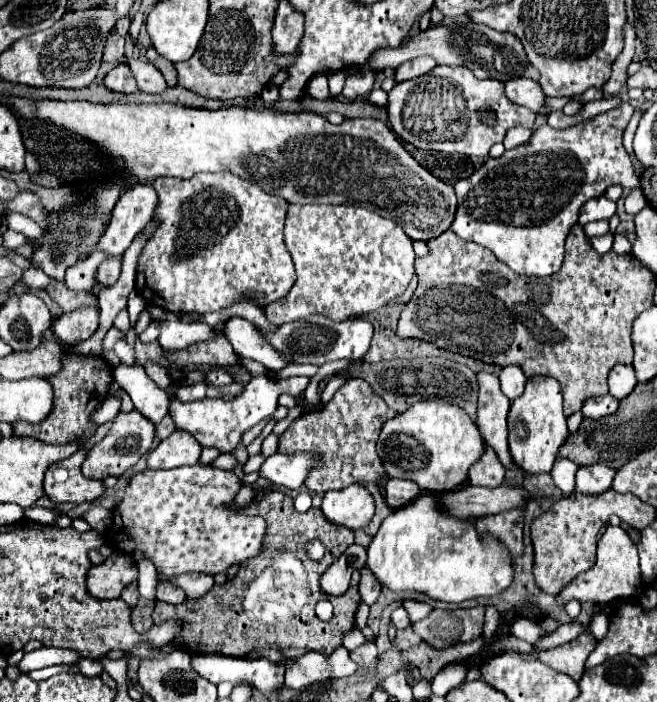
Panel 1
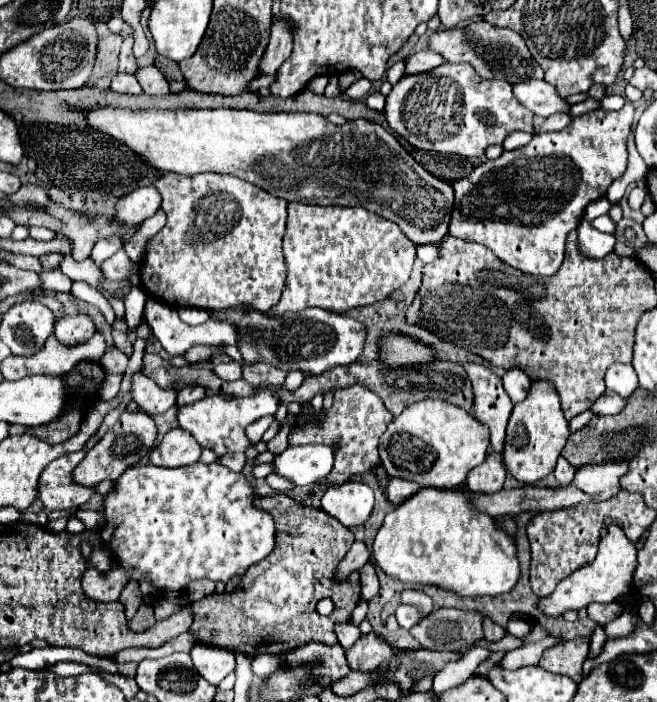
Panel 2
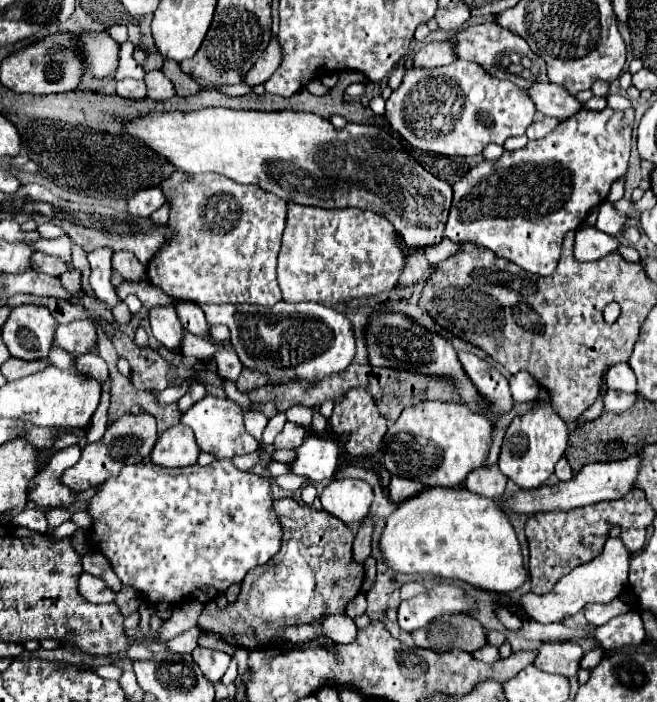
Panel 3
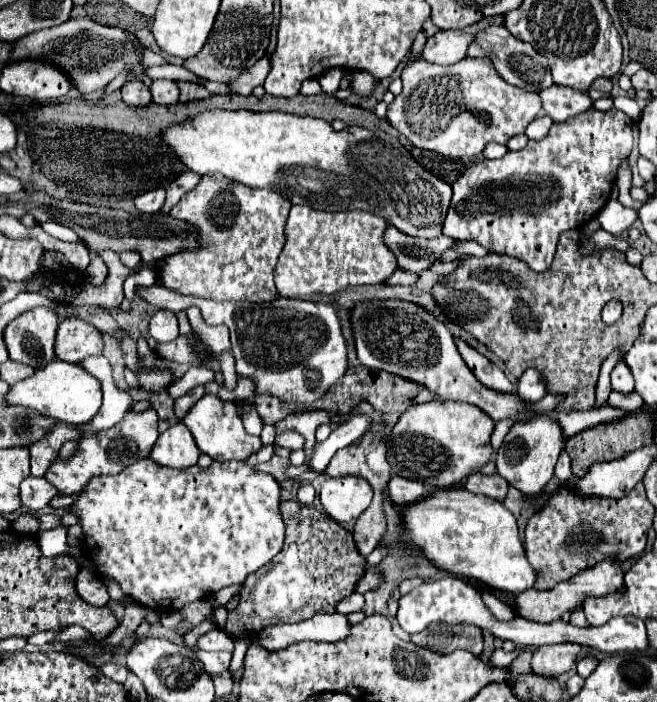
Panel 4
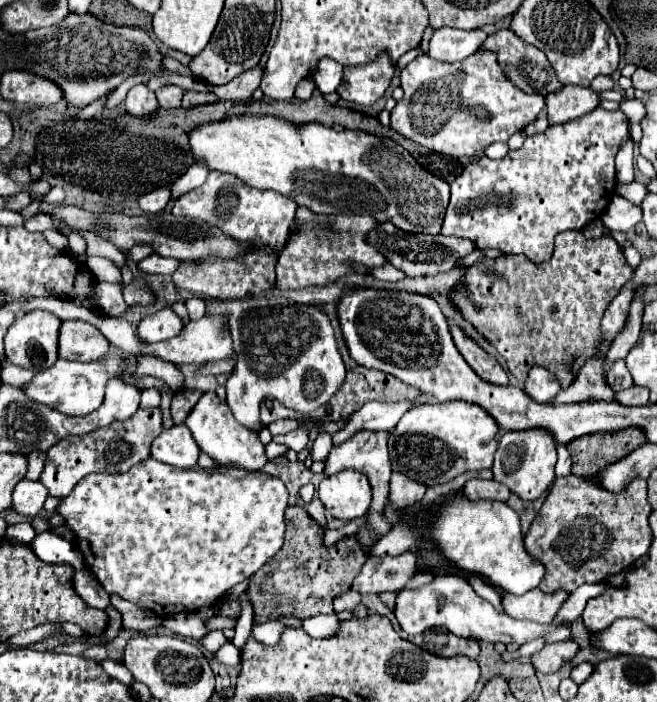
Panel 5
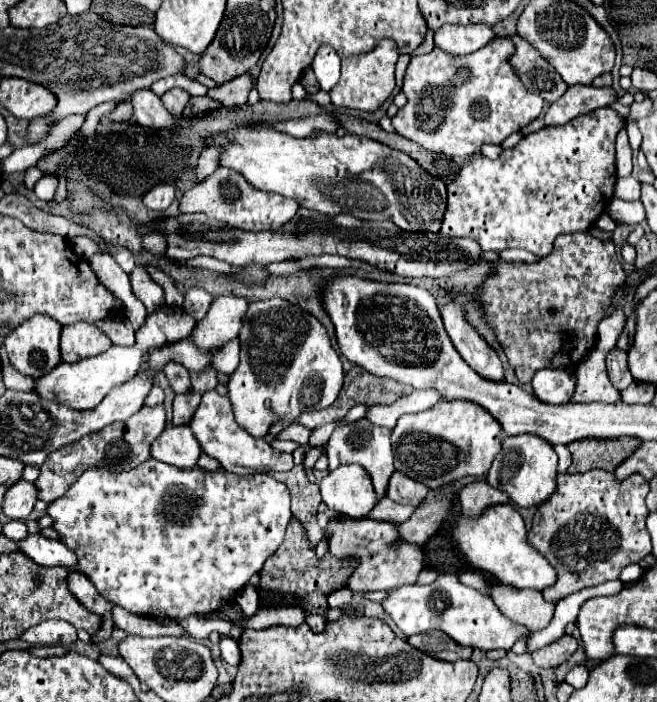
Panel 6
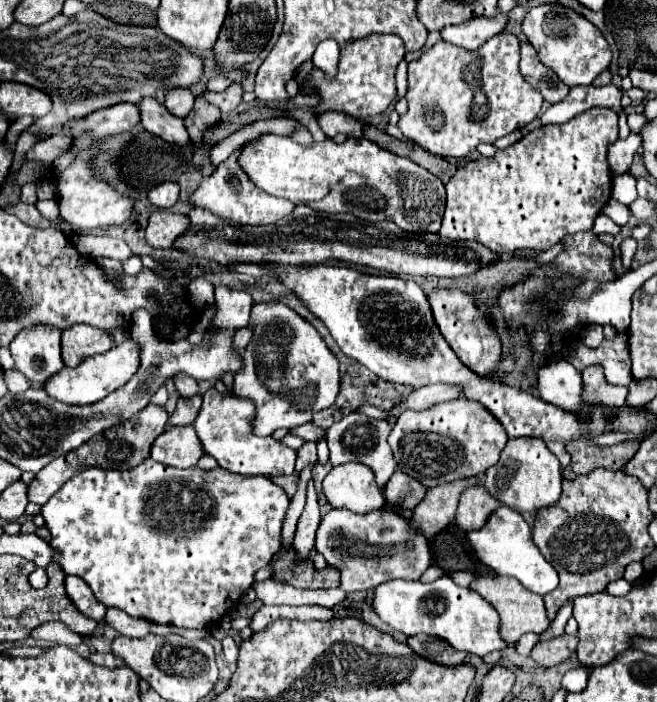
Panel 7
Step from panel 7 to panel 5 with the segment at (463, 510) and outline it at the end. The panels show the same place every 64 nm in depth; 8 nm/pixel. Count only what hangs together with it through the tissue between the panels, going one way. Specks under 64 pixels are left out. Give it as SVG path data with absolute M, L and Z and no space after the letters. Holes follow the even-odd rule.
M480 478L468 480L466 486L462 488L462 492L472 500L490 498L490 500L506 502L510 496L510 492L508 492L508 488L504 488L504 484L496 484L496 480L480 480Z

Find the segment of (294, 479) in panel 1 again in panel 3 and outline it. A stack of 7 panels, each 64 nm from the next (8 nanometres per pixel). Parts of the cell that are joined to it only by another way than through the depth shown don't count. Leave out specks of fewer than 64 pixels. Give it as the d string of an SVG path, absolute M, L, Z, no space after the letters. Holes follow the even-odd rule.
M306 436L304 442L294 450L296 458L288 464L288 468L292 474L304 476L308 484L332 480L336 464L340 460L342 444L344 444L342 438L336 440L336 438Z

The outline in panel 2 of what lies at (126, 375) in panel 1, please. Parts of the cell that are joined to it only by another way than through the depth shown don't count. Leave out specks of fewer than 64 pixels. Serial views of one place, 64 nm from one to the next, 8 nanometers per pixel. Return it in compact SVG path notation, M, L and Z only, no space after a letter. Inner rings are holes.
M140 370L132 374L132 388L130 388L132 400L138 404L138 408L150 416L164 414L168 408L176 404L176 390L164 390L156 382L152 382L148 376L144 376Z

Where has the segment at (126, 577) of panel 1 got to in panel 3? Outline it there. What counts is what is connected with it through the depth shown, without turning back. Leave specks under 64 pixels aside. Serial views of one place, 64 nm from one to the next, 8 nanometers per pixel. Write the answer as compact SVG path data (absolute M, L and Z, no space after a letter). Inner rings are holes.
M82 572L80 576L78 592L92 604L106 604L106 602L114 602L116 598L116 594L108 588L108 584L102 578L86 574L86 572Z

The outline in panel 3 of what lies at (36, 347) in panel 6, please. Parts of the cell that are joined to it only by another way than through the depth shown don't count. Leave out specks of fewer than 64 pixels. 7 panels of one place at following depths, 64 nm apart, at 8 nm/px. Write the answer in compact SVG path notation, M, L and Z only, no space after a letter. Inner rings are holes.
M16 306L2 328L4 344L14 358L40 360L48 356L58 322L46 306Z

